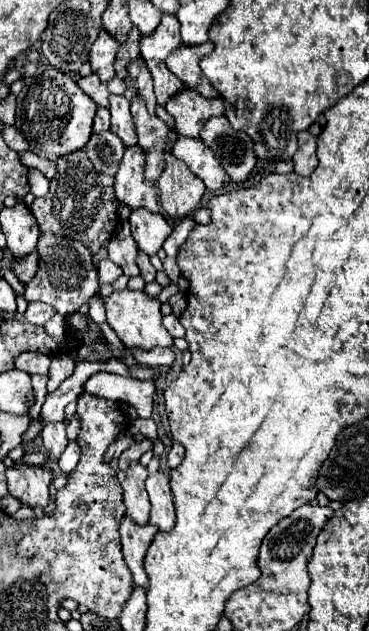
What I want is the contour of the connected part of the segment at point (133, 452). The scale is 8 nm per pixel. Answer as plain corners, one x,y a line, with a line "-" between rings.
140,440
140,442
134,442
128,450
124,450
118,458
118,468
124,472
126,470
126,460
132,462
132,460
140,460
140,456
146,452
146,450
152,450
152,442
150,440

